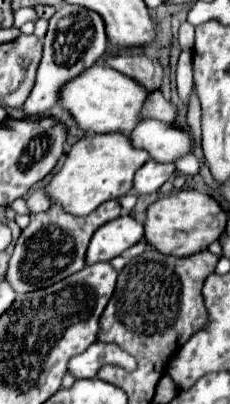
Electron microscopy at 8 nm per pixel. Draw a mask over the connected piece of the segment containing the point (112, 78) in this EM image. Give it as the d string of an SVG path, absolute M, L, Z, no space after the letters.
M98 66L88 68L82 76L74 78L60 96L62 106L72 112L78 126L86 132L106 134L106 132L122 132L130 134L140 122L142 122L142 108L148 100L150 90L138 84L136 80L120 74L118 70L110 66Z

